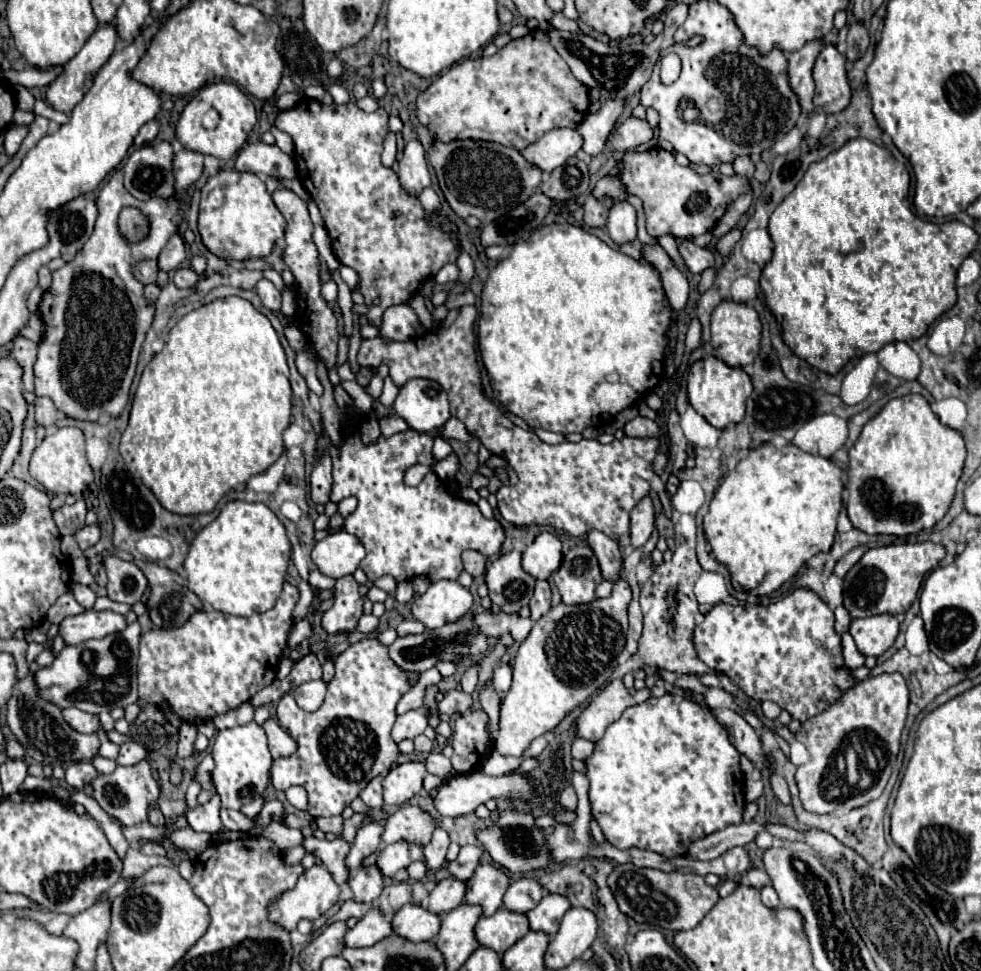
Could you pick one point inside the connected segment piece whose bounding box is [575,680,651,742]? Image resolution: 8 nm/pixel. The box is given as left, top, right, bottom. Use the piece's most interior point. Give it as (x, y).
(608, 705)

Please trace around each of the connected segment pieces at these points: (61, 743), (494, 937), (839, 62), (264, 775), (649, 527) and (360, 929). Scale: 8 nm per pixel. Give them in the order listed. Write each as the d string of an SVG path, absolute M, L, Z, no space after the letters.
M31 674L19 680L13 688L13 696L7 704L7 724L25 752L39 764L69 766L75 762L91 760L99 750L97 734L79 734L63 720L61 710L55 704L49 704L37 696L37 686L33 684Z
M499 908L493 916L479 918L479 922L475 926L475 938L477 938L479 946L491 948L497 954L503 954L527 932L529 932L527 916L517 916L513 912L505 912L505 908Z
M827 44L821 50L813 66L813 80L815 80L815 98L813 98L815 106L823 108L825 114L835 114L847 108L851 90L847 82L845 56L833 44Z
M249 722L229 730L219 730L213 742L213 758L215 758L215 770L211 778L215 782L217 796L221 798L223 808L239 810L243 804L251 802L253 794L263 794L263 790L267 788L273 758L267 748L265 730L259 724Z
M645 496L631 512L631 544L641 548L655 528L655 510L649 496Z
M371 908L365 918L361 918L357 922L355 928L347 930L345 934L345 946L349 948L367 948L367 946L375 946L377 942L381 942L385 936L389 936L391 924L389 918L379 914L375 908Z

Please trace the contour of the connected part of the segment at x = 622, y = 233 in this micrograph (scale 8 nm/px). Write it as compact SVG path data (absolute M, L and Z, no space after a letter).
M615 202L609 208L607 232L617 244L627 244L637 238L635 226L635 208L629 202Z

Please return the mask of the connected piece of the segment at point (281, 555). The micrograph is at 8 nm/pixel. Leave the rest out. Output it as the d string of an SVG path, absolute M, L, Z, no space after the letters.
M235 500L225 504L221 514L197 534L183 566L189 590L205 604L225 614L251 616L273 608L283 590L291 556L291 542L279 518L265 504Z

